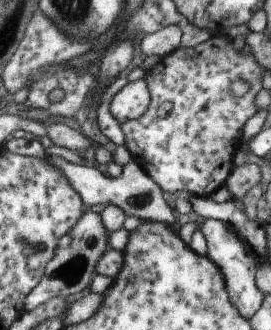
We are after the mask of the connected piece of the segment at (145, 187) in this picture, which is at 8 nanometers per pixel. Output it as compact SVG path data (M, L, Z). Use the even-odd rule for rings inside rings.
M50 156L46 159L49 166L59 168L67 176L69 184L75 188L75 192L79 192L79 196L83 200L83 206L87 210L97 204L111 204L121 208L127 214L127 217L132 216L143 220L159 221L169 224L169 226L172 223L178 223L181 226L179 214L175 215L175 212L171 210L165 198L163 198L162 188L144 171L144 168L138 162L135 162L134 158L125 166L122 166L121 176L117 176L117 178L109 176L105 170L91 163L72 163L62 156Z

